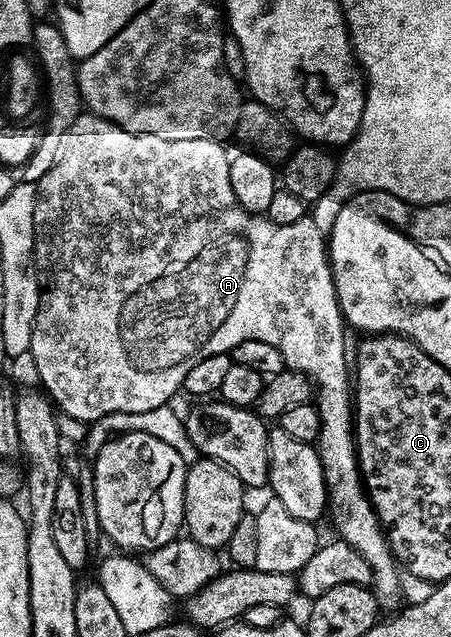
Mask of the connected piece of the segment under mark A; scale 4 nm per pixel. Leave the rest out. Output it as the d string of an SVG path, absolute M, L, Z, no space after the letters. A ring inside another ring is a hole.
M92 114L79 115L75 122L71 122L69 131L61 135L61 149L55 158L55 166L51 166L51 170L47 170L47 174L43 174L43 178L36 183L33 259L39 273L41 297L31 330L29 352L35 356L40 387L64 415L92 422L103 418L109 412L142 412L169 404L172 396L177 391L182 391L187 370L191 370L195 362L203 362L203 358L211 358L211 354L230 353L247 339L259 339L260 342L277 347L284 360L284 367L294 372L302 372L317 387L315 403L321 419L319 451L321 465L325 471L325 486L329 490L331 516L333 512L333 520L337 523L336 535L346 540L355 550L359 550L363 558L367 558L367 566L371 566L373 575L371 587L378 601L382 605L393 604L398 602L401 595L402 569L363 483L355 443L355 400L351 395L351 368L350 365L349 368L345 365L347 325L341 315L341 307L337 305L333 271L329 269L326 233L321 232L319 226L315 226L313 217L309 214L299 218L299 222L291 222L291 226L279 226L264 214L243 210L243 206L239 206L235 198L235 190L231 190L230 157L225 156L225 147L222 141L207 138L168 140L146 132L125 132L118 124Z

